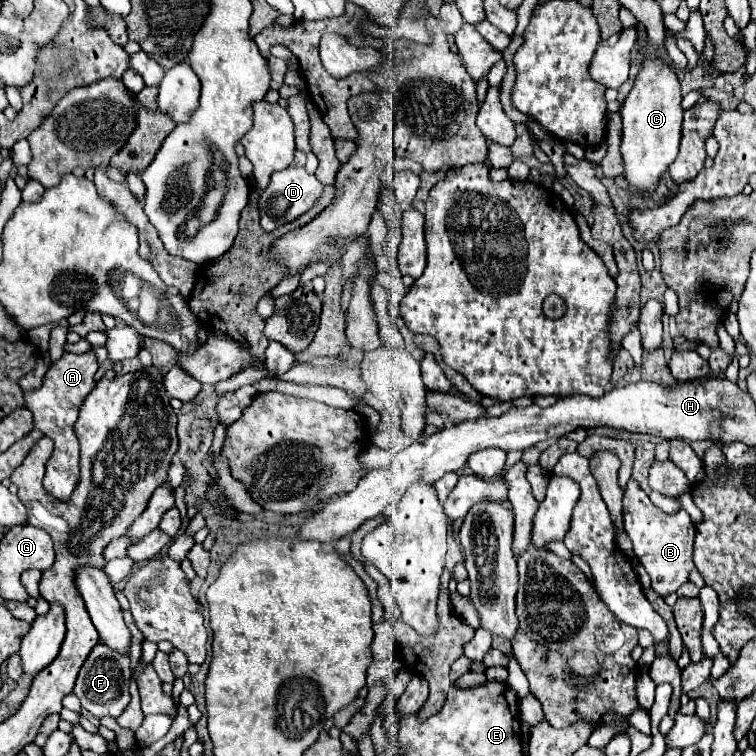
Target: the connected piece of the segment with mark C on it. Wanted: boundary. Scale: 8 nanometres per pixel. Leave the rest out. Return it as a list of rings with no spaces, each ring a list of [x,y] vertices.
[[[647,57],[635,77],[635,85],[623,101],[623,143],[621,155],[625,159],[627,181],[643,191],[655,189],[661,175],[667,171],[669,163],[677,157],[681,139],[681,85],[675,69],[667,65],[661,57]]]

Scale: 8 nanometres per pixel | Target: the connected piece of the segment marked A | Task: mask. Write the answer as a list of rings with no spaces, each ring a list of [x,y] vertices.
[[[89,349],[87,353],[81,353],[81,355],[63,353],[61,359],[55,361],[49,367],[49,371],[45,373],[41,389],[25,393],[27,409],[33,413],[33,419],[35,419],[35,429],[43,431],[43,435],[47,435],[55,441],[55,451],[47,463],[47,473],[45,473],[43,485],[53,497],[57,497],[61,501],[69,499],[69,495],[73,493],[73,489],[77,485],[79,443],[77,443],[77,435],[73,431],[73,423],[77,421],[83,399],[95,387],[95,373],[97,373],[97,357],[95,357],[93,349]]]

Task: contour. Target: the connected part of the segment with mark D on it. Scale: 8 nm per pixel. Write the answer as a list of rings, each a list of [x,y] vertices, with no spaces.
[[[287,167],[283,171],[277,171],[271,175],[269,187],[263,191],[259,199],[259,213],[261,213],[261,227],[265,231],[275,231],[277,227],[297,219],[305,211],[309,211],[315,201],[319,199],[323,191],[323,185],[317,181],[315,175],[307,173],[303,167]]]

